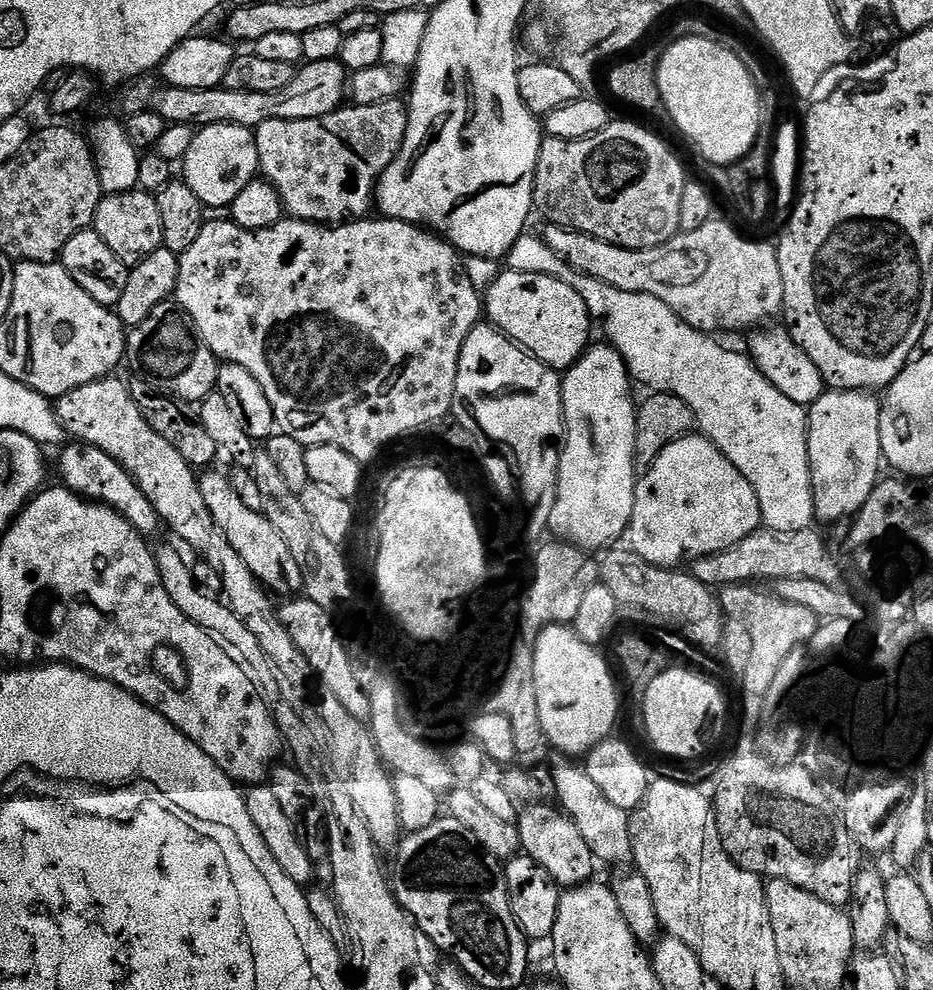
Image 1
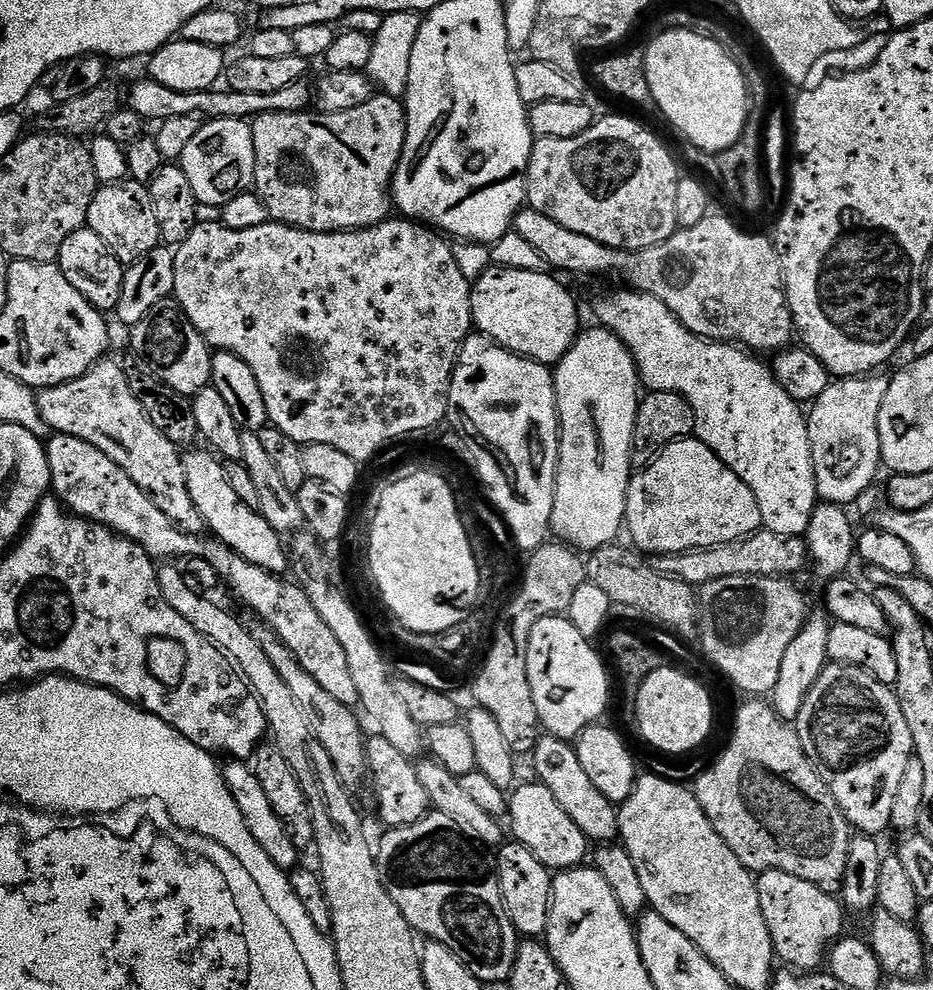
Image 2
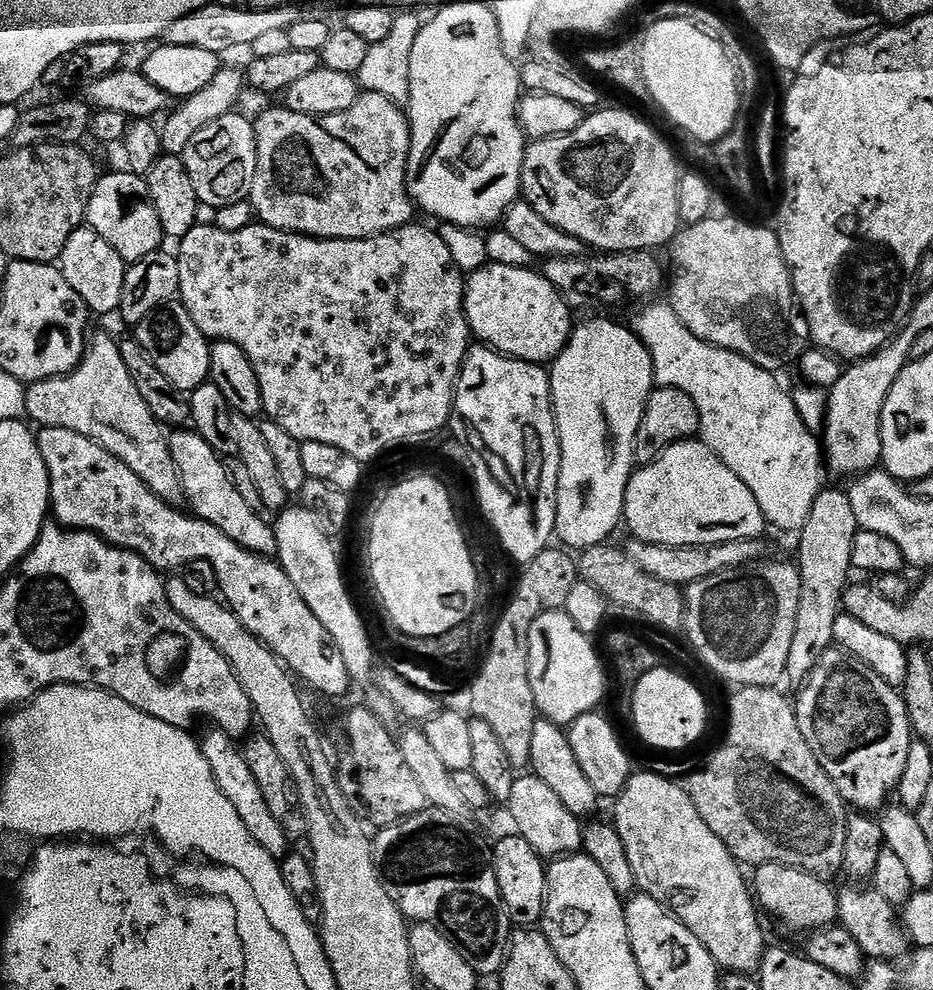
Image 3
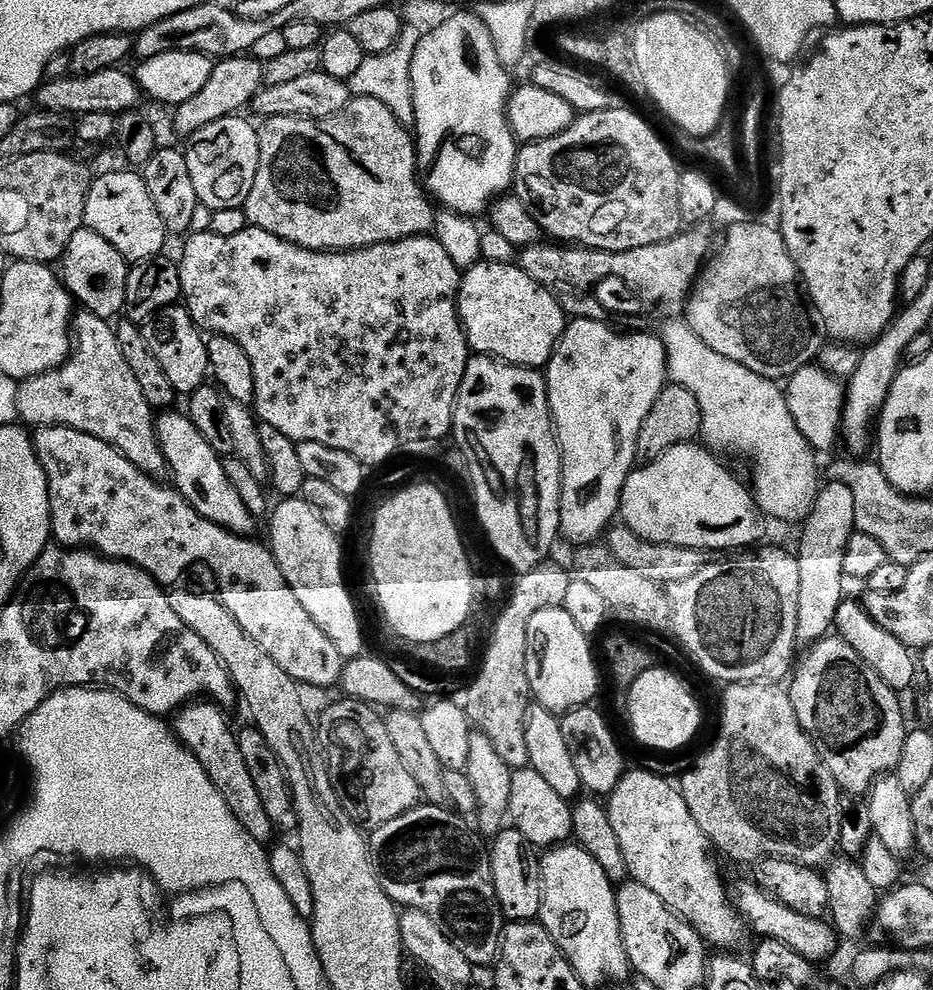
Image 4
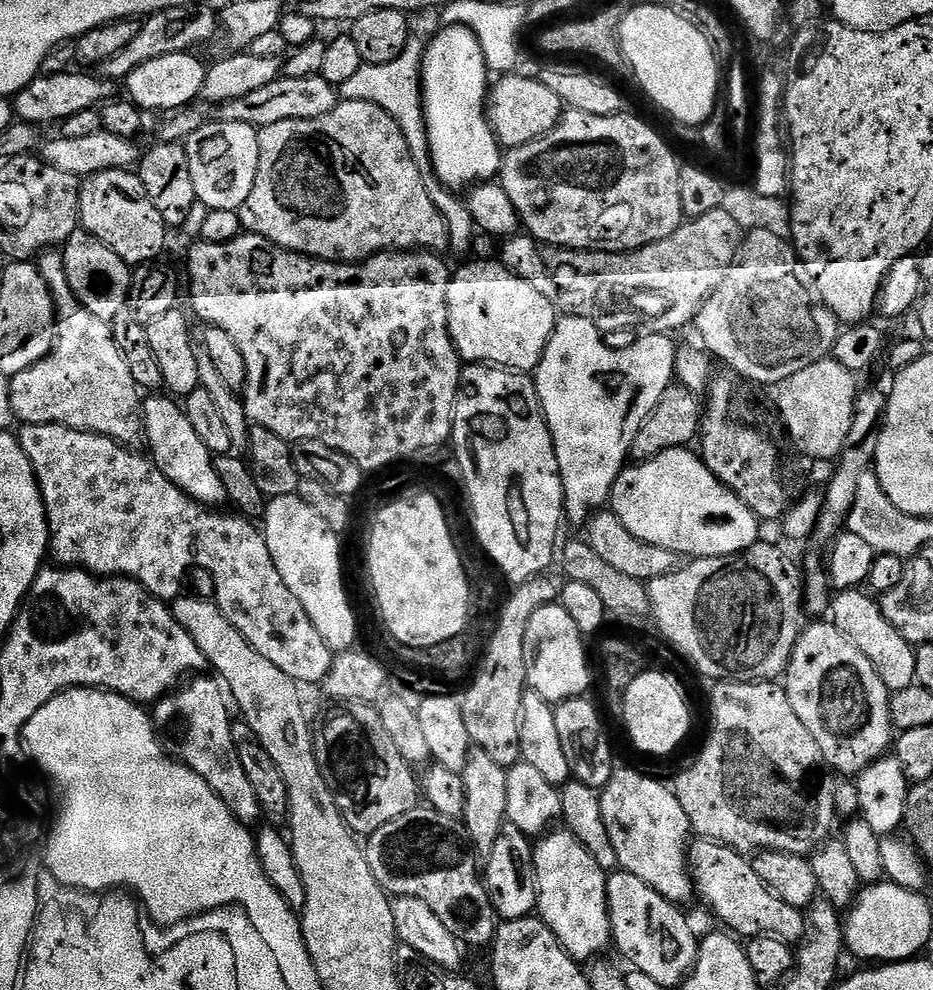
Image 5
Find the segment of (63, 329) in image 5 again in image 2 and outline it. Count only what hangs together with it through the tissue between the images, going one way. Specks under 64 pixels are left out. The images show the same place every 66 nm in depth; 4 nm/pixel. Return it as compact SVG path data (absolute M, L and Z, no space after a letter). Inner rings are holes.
M111 358L99 360L89 372L82 374L82 378L74 378L53 388L39 389L36 392L36 401L38 414L42 414L42 420L53 433L82 438L98 446L98 450L102 450L106 458L118 462L118 466L122 466L122 470L130 474L134 486L141 488L152 499L154 506L158 506L158 510L162 510L162 514L170 518L175 528L181 528L191 536L201 535L205 531L202 514L198 512L198 506L194 506L194 498L190 498L190 486L186 486L186 470L181 449L174 442L170 442L170 438L166 438L166 434L162 434L162 430L154 426L154 422L150 422L146 410L142 410L142 402L134 398L134 390L130 390L130 382L119 363L115 364Z

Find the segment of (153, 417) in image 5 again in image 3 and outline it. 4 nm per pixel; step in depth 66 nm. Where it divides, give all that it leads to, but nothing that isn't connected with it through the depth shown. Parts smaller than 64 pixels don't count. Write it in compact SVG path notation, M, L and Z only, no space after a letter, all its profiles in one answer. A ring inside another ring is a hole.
M176 430L168 437L168 444L172 447L174 466L180 475L180 485L184 491L184 500L189 504L191 511L199 519L210 522L226 538L238 542L248 552L254 552L262 557L276 556L276 529L271 523L263 519L261 513L250 510L234 490L231 480L228 479L227 463L218 455L212 447L194 430Z

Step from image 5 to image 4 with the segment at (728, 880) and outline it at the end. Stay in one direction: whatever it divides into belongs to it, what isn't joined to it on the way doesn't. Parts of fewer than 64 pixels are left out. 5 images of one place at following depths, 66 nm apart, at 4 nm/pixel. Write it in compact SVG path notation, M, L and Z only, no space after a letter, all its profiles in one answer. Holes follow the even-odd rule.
M751 879L744 880L741 884L731 885L730 899L749 929L757 932L760 940L773 940L782 942L782 946L790 946L794 954L802 954L802 958L813 962L821 962L827 956L836 952L838 937L835 928L824 918L813 918L798 914L788 906L778 902L769 892L763 892Z

